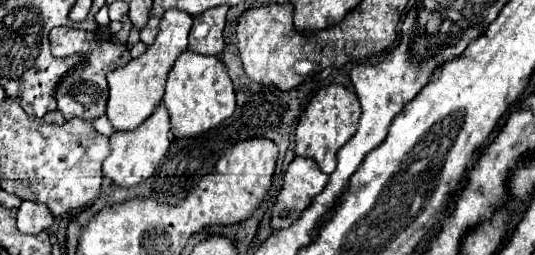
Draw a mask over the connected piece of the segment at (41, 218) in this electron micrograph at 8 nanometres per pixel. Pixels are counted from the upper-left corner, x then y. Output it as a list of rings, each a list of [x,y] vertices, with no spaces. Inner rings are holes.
[[[22,202],[16,216],[16,226],[22,234],[38,234],[42,230],[48,230],[54,222],[54,216],[50,214],[48,206],[44,204],[32,204]]]

